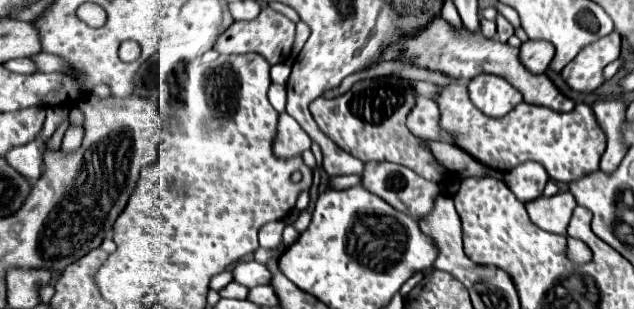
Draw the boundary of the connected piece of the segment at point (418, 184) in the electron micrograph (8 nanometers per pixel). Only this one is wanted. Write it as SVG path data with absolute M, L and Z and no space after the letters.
M366 163L366 169L362 173L362 187L368 189L370 193L374 193L374 195L380 195L394 209L398 209L398 211L402 211L402 213L406 213L414 219L422 219L422 217L430 215L438 195L442 195L440 185L426 181L424 177L416 175L408 167L392 165L392 163Z

